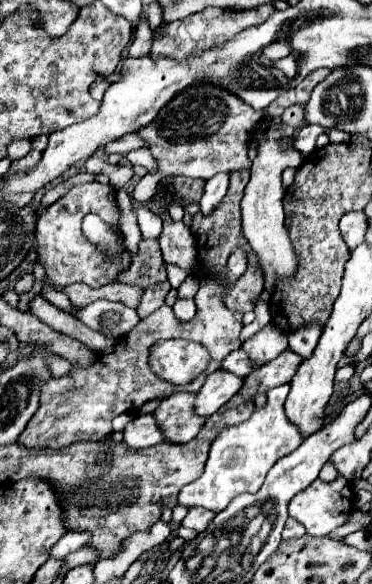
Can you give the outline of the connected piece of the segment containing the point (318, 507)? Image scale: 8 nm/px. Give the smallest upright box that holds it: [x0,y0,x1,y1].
[289,476,353,536]

